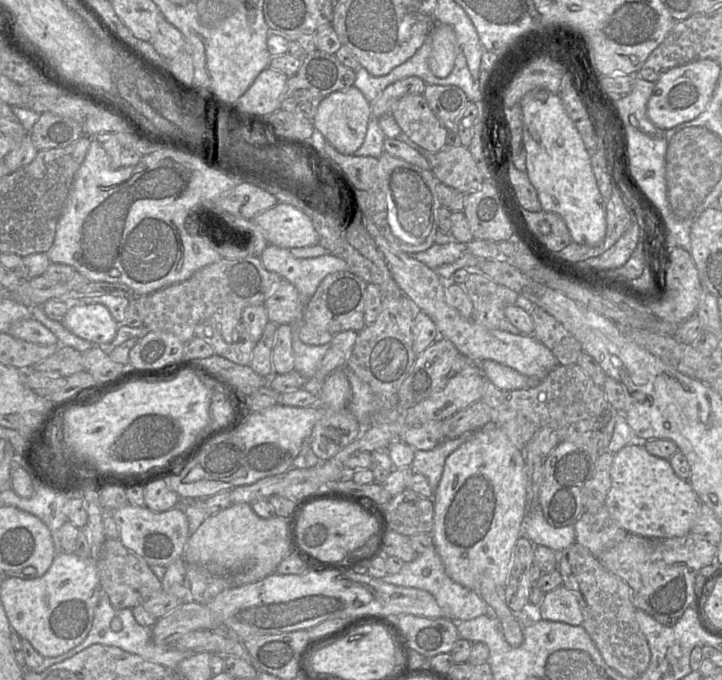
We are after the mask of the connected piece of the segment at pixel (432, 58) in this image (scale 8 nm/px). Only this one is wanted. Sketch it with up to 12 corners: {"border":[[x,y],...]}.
{"border":[[436,24],[428,58],[434,75],[453,70],[459,52],[449,25]]}

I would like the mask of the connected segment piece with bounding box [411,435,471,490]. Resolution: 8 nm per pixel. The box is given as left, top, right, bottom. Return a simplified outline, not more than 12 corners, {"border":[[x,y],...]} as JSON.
{"border":[[470,437],[443,440],[427,451],[416,450],[413,472],[435,490],[446,458]]}

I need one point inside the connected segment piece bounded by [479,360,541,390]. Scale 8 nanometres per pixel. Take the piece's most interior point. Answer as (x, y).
(503, 377)

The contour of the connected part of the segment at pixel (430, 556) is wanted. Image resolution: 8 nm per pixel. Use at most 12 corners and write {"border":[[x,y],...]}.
{"border":[[434,546],[381,580],[430,592],[465,621],[489,613],[477,592],[447,575]]}

